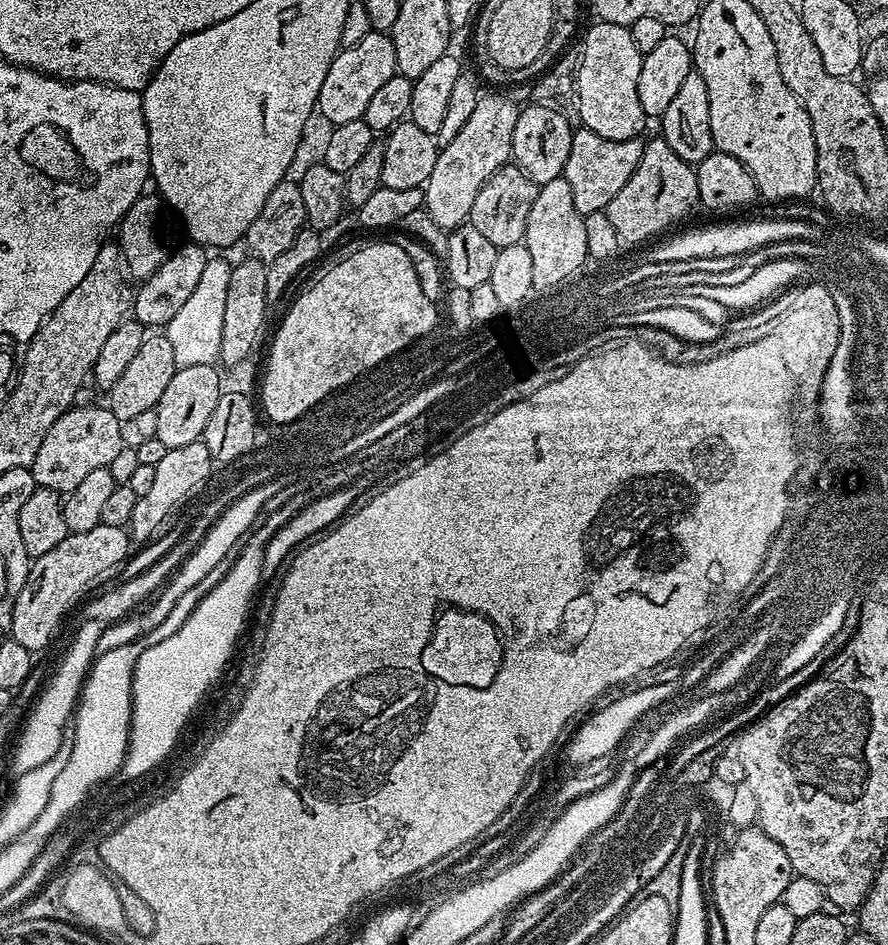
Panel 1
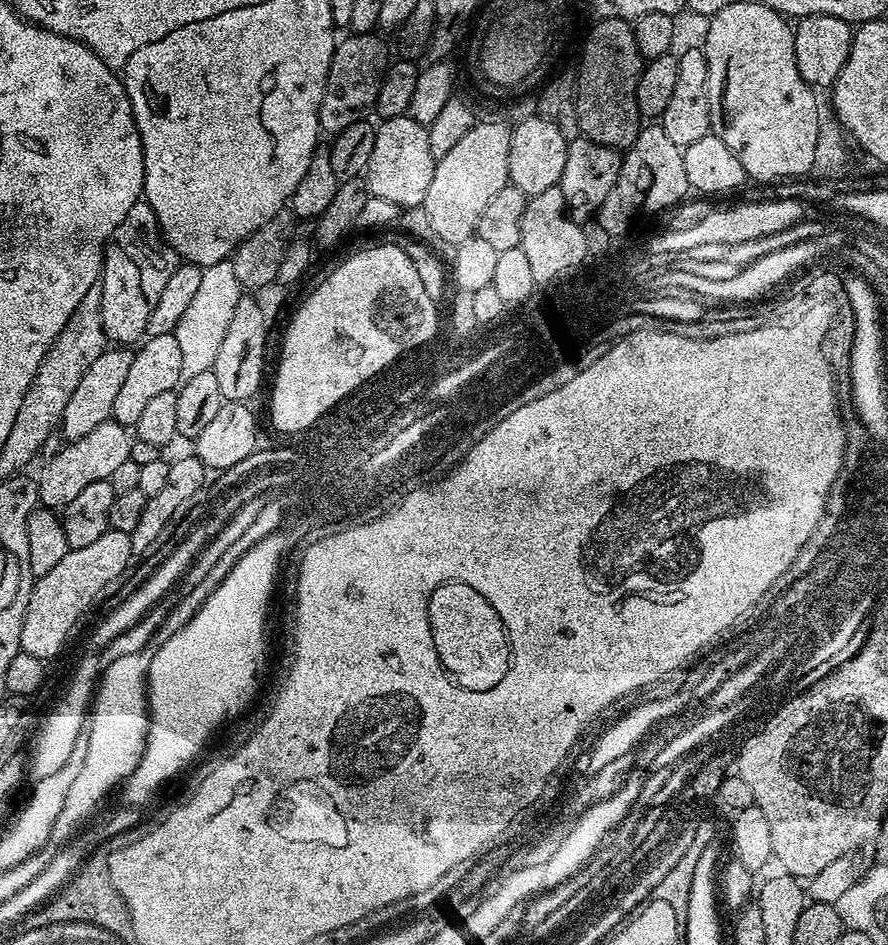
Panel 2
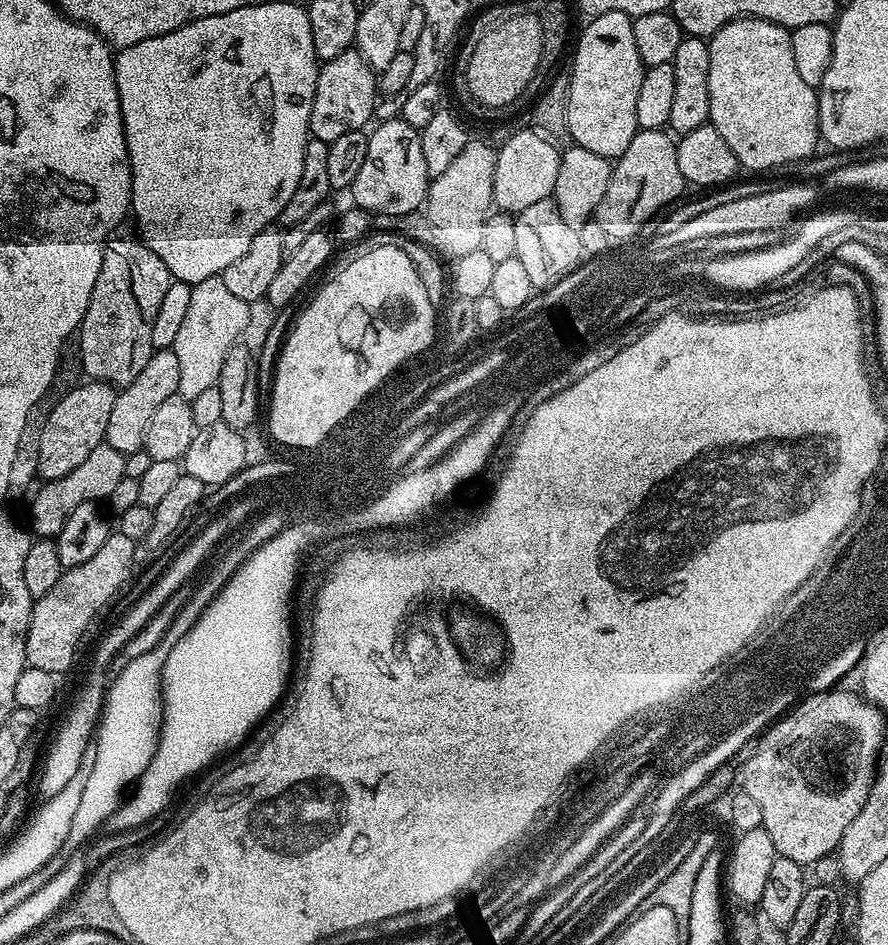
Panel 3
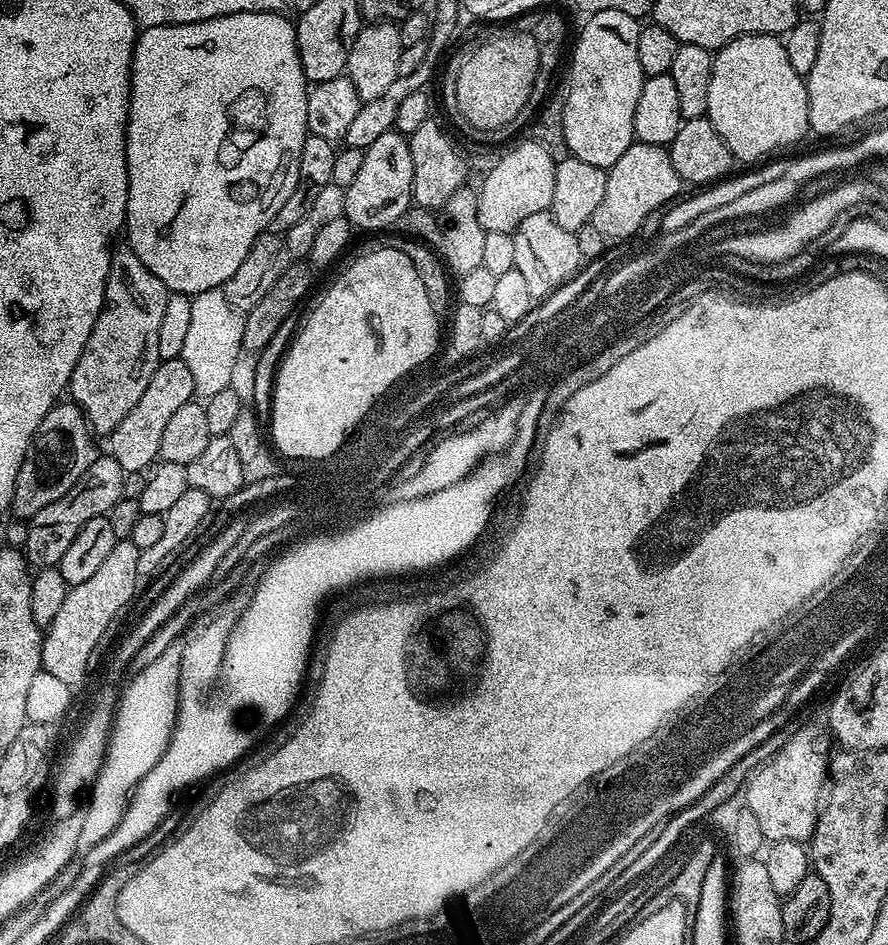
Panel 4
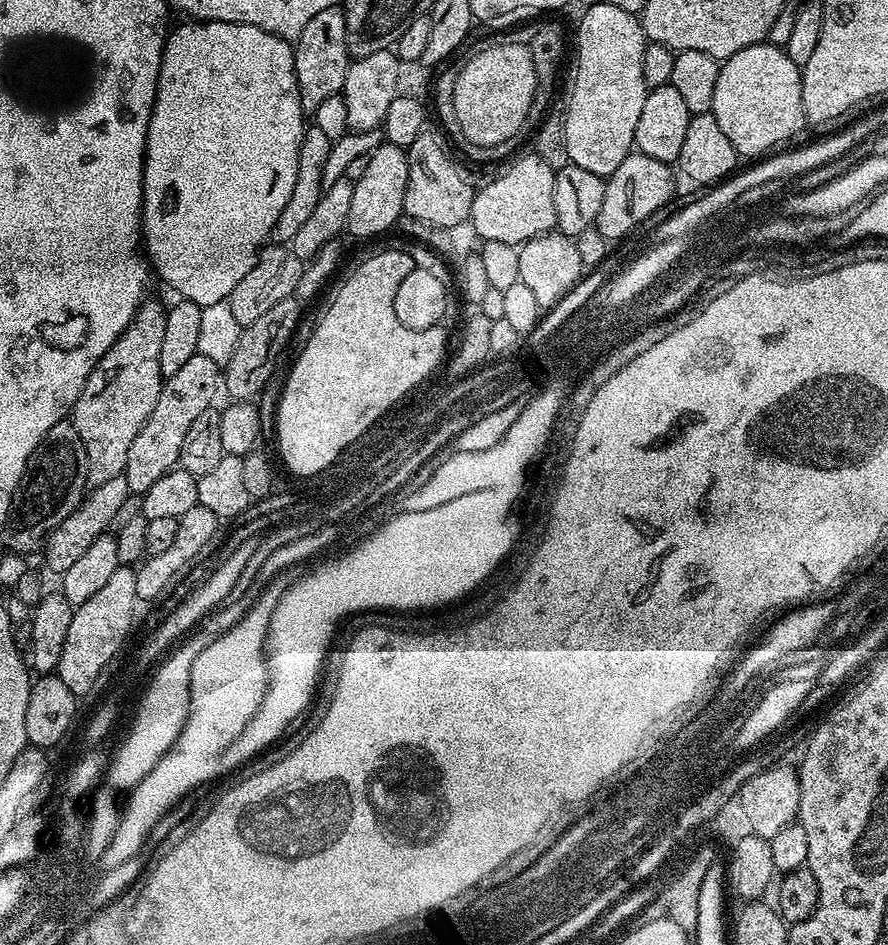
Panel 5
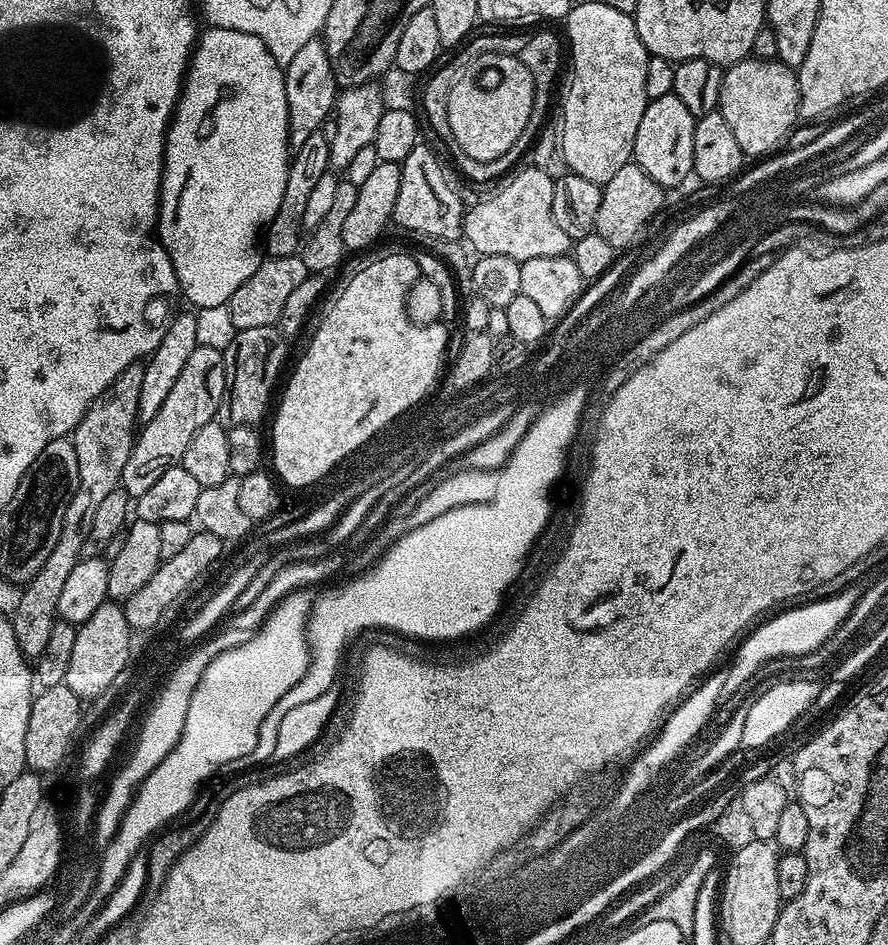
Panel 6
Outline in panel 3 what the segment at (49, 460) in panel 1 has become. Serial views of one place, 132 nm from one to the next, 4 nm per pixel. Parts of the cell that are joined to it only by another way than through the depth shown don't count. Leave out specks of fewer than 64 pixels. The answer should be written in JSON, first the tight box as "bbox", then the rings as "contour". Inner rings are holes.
{"bbox":[30,442,126,538],"contour":[[[107,442],[99,444],[93,452],[87,456],[74,470],[57,480],[49,480],[41,483],[36,497],[32,500],[32,524],[30,528],[37,537],[55,538],[60,535],[62,526],[74,510],[83,504],[107,501],[110,494],[118,487],[126,475],[124,469],[125,453],[114,450]]]}

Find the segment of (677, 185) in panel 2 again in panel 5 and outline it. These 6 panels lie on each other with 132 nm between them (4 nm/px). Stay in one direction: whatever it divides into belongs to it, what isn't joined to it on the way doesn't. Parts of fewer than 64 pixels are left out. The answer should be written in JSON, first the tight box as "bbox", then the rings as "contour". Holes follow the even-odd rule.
{"bbox":[594,151,676,242],"contour":[[[631,151],[628,157],[614,170],[614,174],[607,177],[604,186],[604,197],[602,198],[602,210],[598,210],[598,218],[594,227],[607,238],[609,242],[616,242],[623,238],[627,232],[632,232],[639,226],[643,220],[648,220],[655,214],[659,208],[664,208],[672,200],[672,191],[675,190],[676,184],[672,181],[673,169],[667,164],[658,162],[658,158],[650,158],[646,154],[638,151]]]}

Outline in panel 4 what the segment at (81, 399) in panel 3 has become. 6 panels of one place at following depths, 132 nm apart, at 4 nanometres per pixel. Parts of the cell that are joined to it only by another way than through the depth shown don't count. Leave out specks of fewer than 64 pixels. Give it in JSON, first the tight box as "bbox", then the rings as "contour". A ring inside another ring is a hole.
{"bbox":[11,402,98,518],"contour":[[[74,402],[64,403],[53,404],[46,418],[42,418],[42,426],[38,426],[38,430],[32,436],[32,447],[24,455],[12,495],[11,511],[20,515],[17,517],[31,518],[34,514],[38,514],[38,510],[50,506],[50,502],[58,502],[58,498],[62,498],[62,494],[72,489],[78,482],[78,478],[82,478],[82,474],[86,474],[89,466],[96,461],[98,449],[96,449],[95,442],[97,441],[94,439],[92,427],[88,425],[88,420],[84,417],[84,412]]]}

